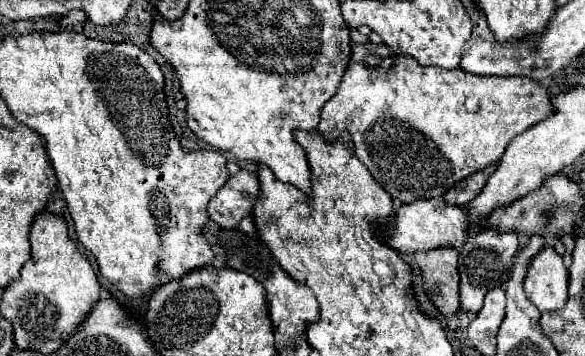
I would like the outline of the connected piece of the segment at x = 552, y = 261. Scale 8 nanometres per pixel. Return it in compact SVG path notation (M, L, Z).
M544 246L532 258L524 292L540 312L564 308L568 300L568 270L552 246Z

